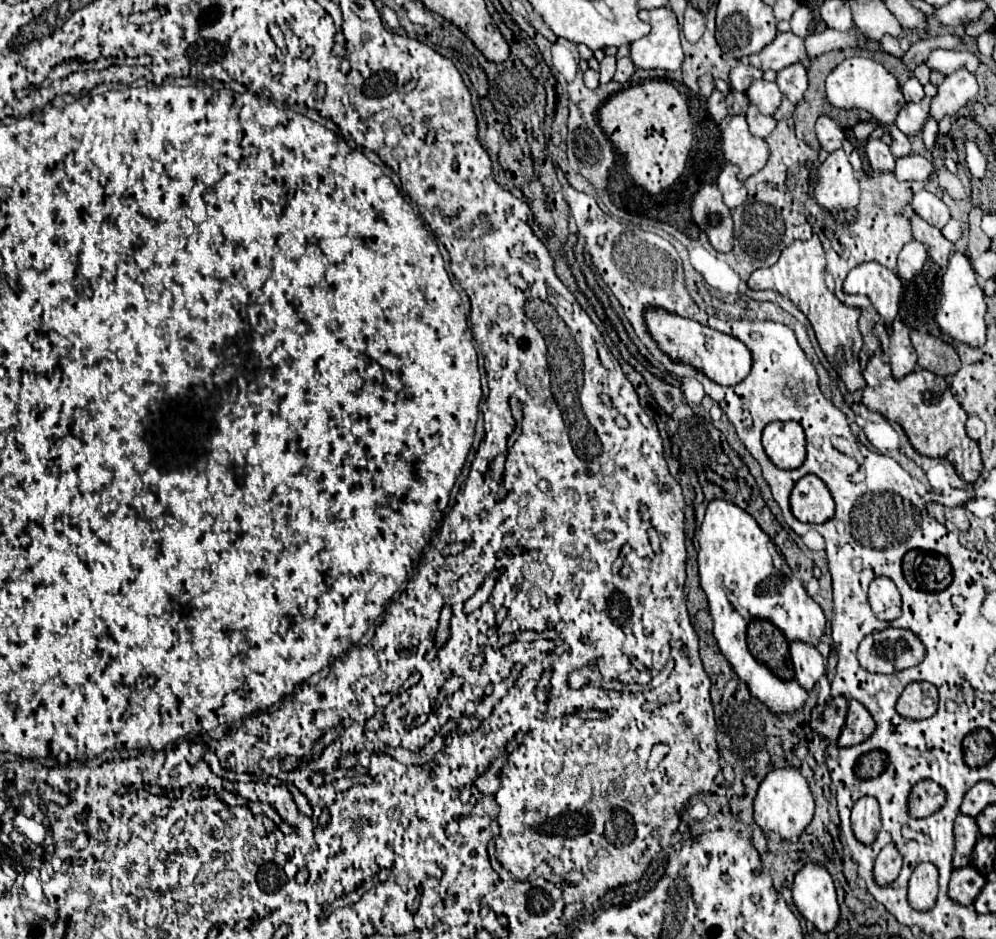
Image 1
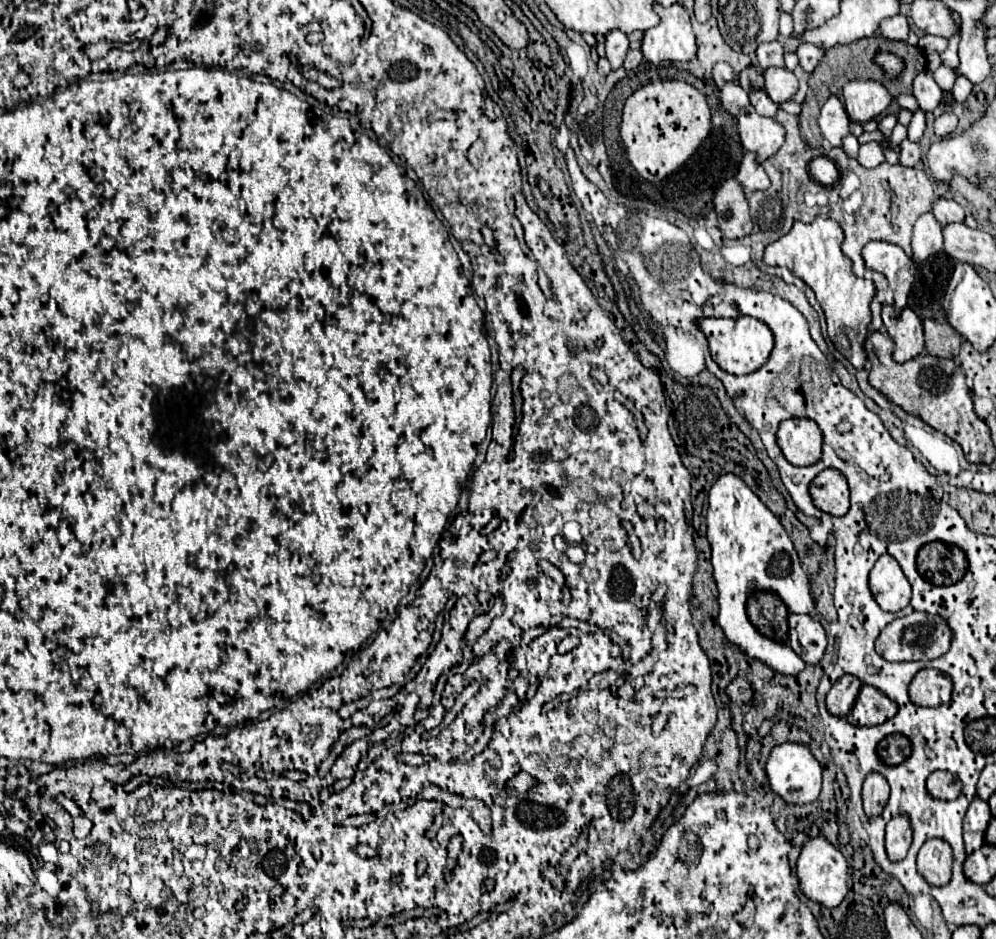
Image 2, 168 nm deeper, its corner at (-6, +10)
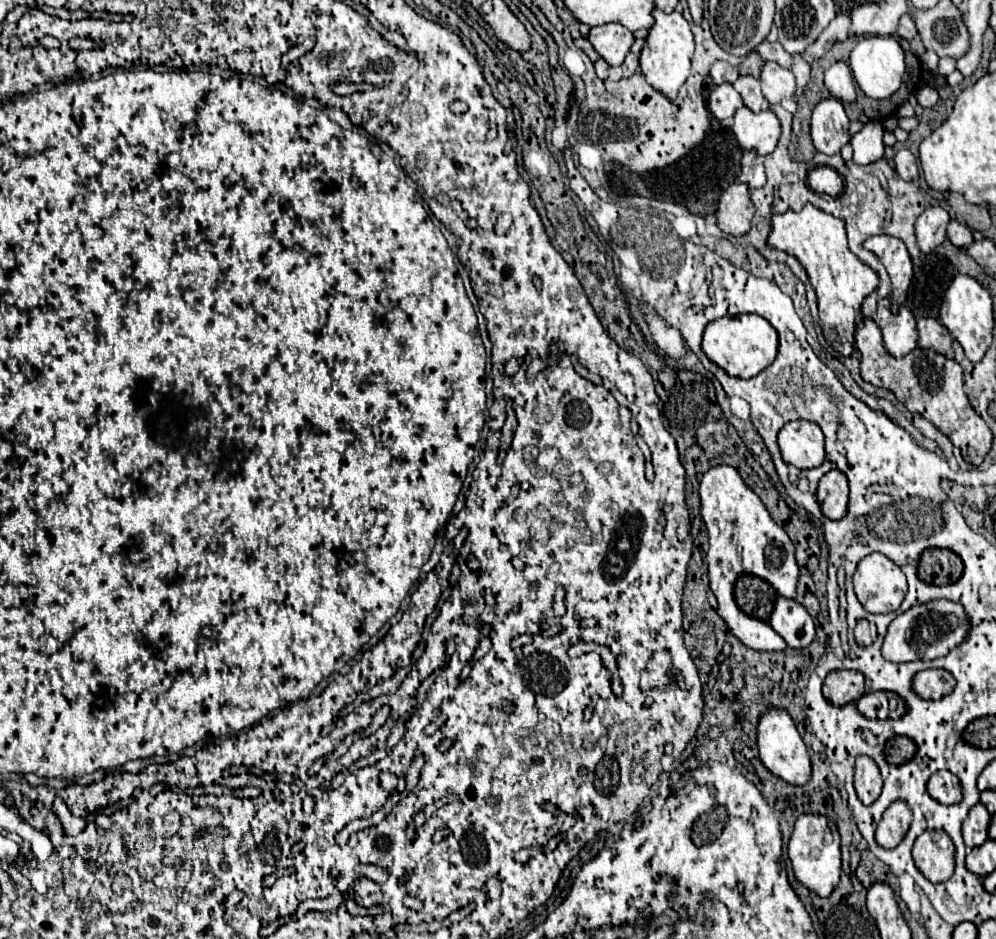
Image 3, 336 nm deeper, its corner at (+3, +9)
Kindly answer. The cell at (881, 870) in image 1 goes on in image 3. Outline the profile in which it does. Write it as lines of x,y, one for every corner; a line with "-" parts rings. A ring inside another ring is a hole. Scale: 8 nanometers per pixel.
893,802
885,812
877,826
875,840
881,848
895,848
907,834
911,826
911,810
905,802

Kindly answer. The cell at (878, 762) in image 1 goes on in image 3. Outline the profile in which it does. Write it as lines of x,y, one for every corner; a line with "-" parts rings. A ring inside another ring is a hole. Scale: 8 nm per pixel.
895,736
884,747
885,760
892,765
901,765
915,756
917,746
907,736

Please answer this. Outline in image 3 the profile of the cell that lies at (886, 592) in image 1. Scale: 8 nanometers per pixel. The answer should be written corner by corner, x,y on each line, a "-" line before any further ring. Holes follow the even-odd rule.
873,552
859,562
853,584
857,600
873,614
895,612
907,594
905,574
895,562
879,552

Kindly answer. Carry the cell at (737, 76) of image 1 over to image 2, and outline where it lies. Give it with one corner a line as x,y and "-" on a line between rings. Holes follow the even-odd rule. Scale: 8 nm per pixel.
770,41
758,45
758,67
768,69
768,67
784,67
784,49
780,41

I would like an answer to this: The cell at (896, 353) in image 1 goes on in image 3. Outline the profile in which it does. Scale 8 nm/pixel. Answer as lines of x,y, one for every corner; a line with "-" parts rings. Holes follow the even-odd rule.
882,299
877,305
876,322
883,332
883,342
891,356
903,358
917,346
915,318
905,306
901,306
897,314
893,314
889,299

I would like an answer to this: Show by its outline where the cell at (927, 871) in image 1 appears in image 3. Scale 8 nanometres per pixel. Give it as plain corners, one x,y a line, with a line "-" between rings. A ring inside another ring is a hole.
927,830
913,844
913,860
931,882
945,882
953,874
955,846
943,830

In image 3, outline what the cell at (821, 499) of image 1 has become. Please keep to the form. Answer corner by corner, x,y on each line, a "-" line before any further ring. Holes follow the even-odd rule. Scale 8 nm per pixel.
829,470
819,480
817,502
821,512
829,520
841,520
847,514
847,496
849,496
847,478
839,470

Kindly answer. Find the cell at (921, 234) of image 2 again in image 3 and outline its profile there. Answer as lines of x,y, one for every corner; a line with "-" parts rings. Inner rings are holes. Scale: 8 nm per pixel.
931,206
923,210
915,220
915,236
921,252
933,252
945,240
945,226
949,222
949,212
941,206

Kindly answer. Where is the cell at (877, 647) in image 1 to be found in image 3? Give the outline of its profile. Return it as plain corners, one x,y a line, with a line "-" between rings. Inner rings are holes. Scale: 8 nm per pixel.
935,600
919,604
899,614
887,628
883,642
883,658
889,662
913,662
913,660
935,660
945,656
953,646
961,644
961,638
969,632
969,620
965,618
963,606
949,600

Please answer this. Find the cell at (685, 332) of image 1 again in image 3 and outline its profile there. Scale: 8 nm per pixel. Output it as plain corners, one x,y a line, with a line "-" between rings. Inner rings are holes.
739,314
733,318
719,318
709,322
703,332
703,352
705,356
723,368
729,376
751,378
767,368
777,356
777,332
773,326
757,314

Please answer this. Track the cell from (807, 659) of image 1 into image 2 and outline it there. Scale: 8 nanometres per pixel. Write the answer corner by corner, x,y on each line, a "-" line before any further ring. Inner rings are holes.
796,615
788,617
788,641
790,647
802,657
804,663
814,665
822,659
826,649
826,631
818,619
812,615

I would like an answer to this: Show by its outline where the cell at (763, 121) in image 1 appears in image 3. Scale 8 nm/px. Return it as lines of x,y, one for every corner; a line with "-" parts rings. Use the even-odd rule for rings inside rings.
741,76
733,86
741,94
743,104
747,108
751,108
753,112
763,112
763,110
769,108
767,100
761,94
761,86
759,86
757,78
753,78
753,76

